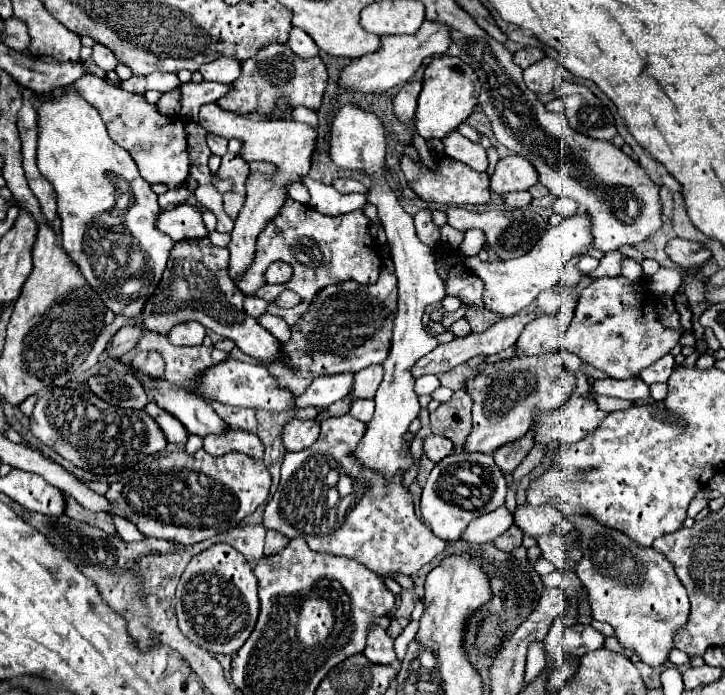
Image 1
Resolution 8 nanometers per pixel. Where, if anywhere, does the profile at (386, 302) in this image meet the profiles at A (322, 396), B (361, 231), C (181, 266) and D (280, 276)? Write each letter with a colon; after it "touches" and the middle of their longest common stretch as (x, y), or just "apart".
A: touches (322, 376)
B: touches (336, 284)
C: touches (279, 359)
D: apart

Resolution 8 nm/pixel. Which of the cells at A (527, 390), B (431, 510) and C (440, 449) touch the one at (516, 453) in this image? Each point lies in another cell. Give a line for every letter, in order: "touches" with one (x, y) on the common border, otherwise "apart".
A: touches (511, 441)
B: touches (496, 464)
C: apart

